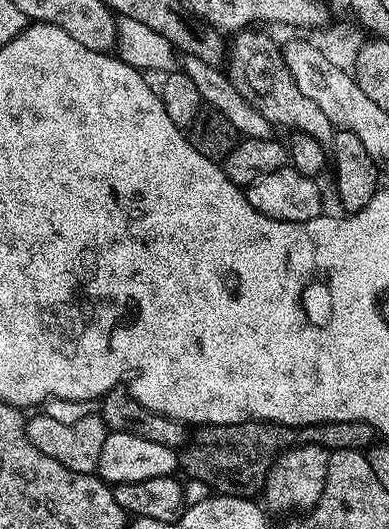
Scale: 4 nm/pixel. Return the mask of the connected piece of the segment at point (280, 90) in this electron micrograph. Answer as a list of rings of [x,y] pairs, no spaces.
[[[257,30],[240,31],[232,39],[236,40],[229,44],[225,71],[233,86],[237,86],[237,94],[241,94],[261,114],[265,114],[267,120],[274,121],[275,108],[279,108],[279,120],[288,124],[288,129],[304,132],[313,138],[319,136],[317,142],[327,140],[327,136],[323,136],[323,132],[327,132],[327,128],[323,128],[323,120],[319,120],[319,116],[311,116],[311,112],[319,112],[321,106],[317,106],[313,98],[301,94],[301,86],[297,86],[285,62],[282,47],[278,43],[275,45],[273,37],[255,31]]]

